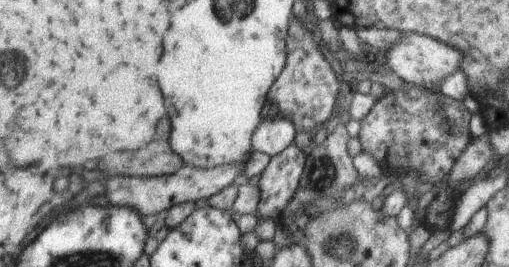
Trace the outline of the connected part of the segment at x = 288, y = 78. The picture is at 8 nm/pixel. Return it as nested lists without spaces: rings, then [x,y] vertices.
[[[292,17],[286,36],[287,56],[282,73],[268,90],[267,101],[278,109],[278,114],[293,123],[298,132],[314,134],[320,127],[332,123],[338,93],[344,88],[340,77],[332,69],[320,50],[321,42],[316,32],[311,32],[297,18]]]

